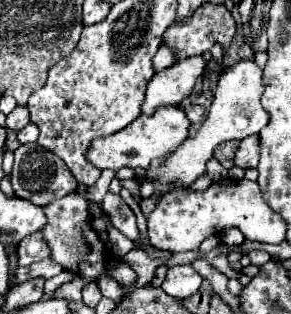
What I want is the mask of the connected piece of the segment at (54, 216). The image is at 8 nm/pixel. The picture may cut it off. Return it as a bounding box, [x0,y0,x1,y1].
[41,192,137,286]

